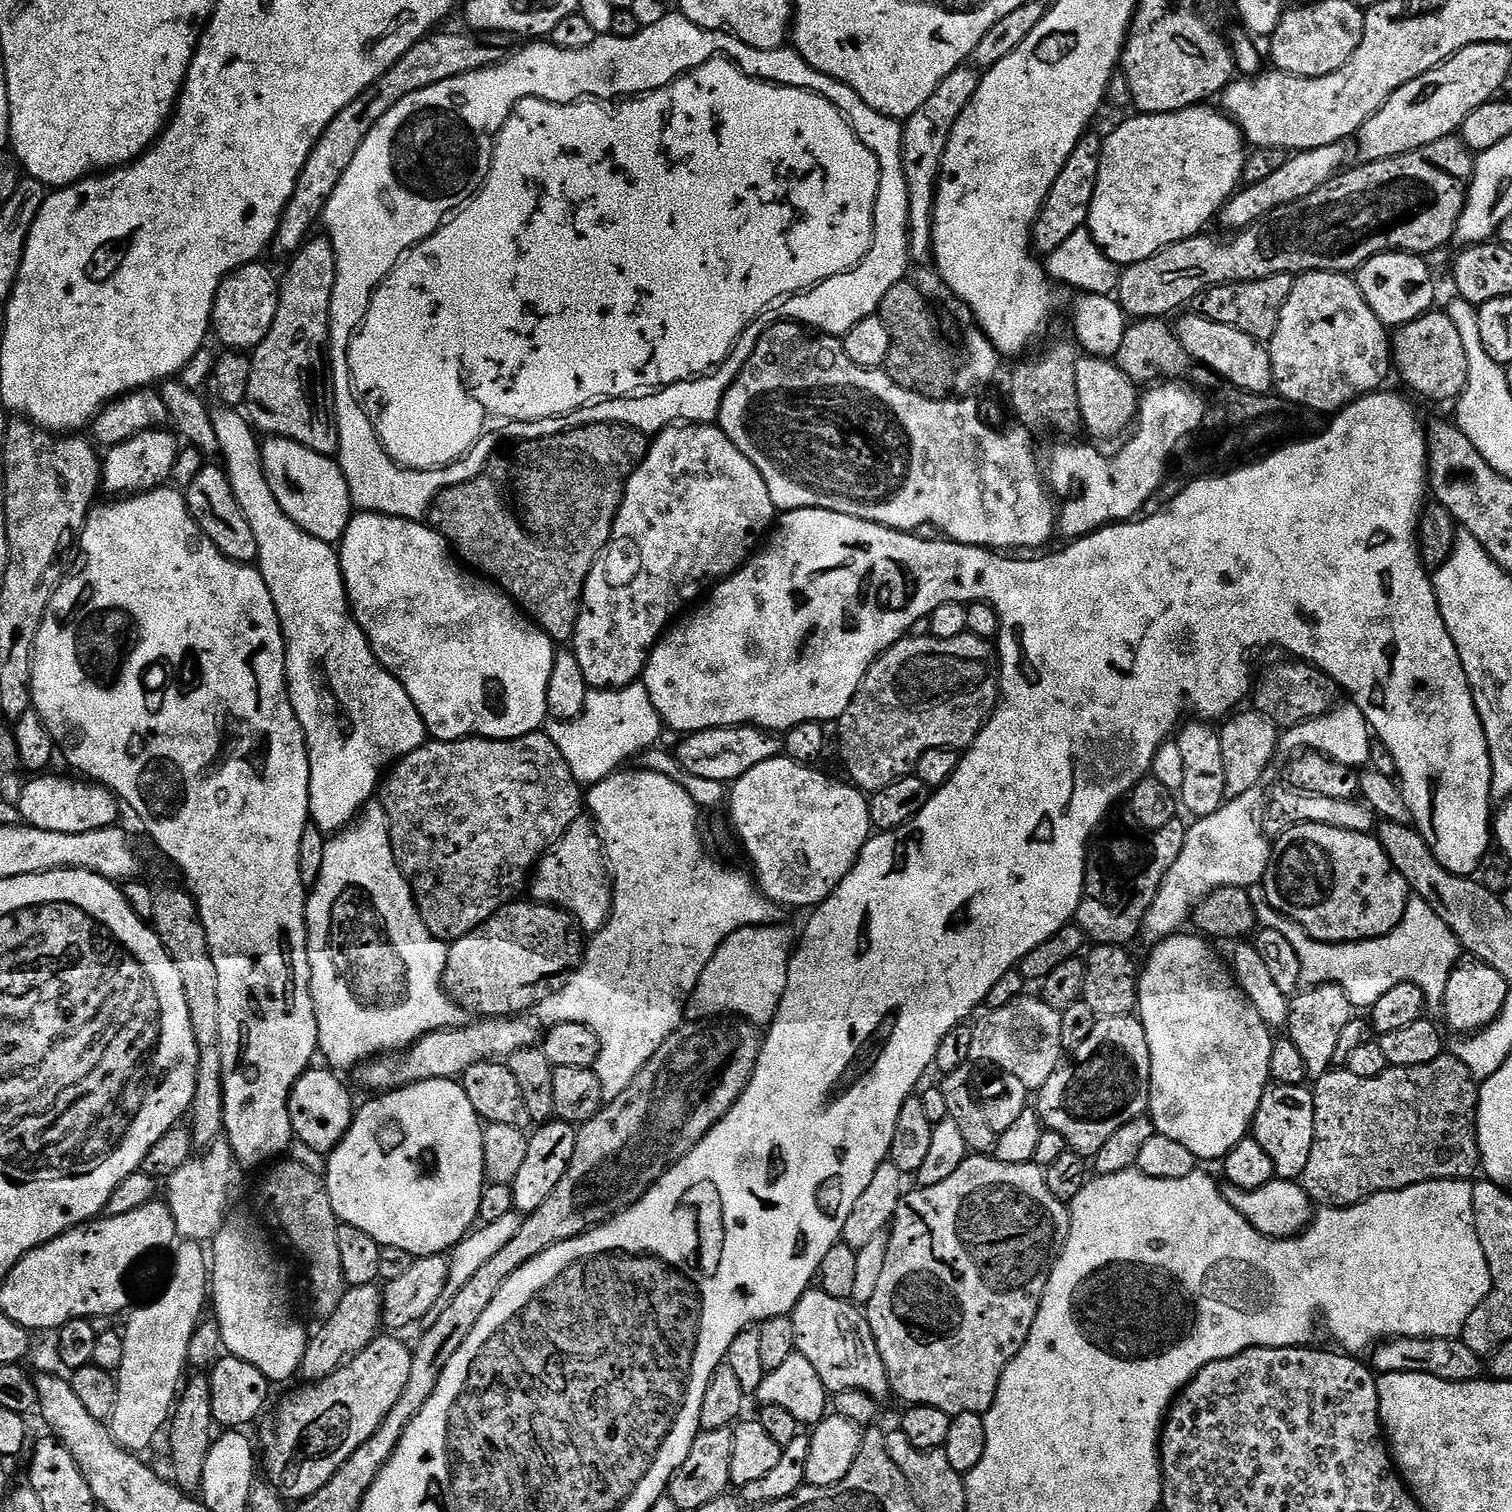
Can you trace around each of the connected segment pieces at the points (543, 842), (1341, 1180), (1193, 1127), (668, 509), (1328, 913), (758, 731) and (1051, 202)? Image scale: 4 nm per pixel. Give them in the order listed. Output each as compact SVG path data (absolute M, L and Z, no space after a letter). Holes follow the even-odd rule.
M544 730L532 732L528 736L520 736L516 740L429 739L421 748L402 757L392 765L390 771L383 777L378 800L383 804L388 815L389 838L394 850L394 858L401 874L408 879L408 884L412 887L416 909L420 912L424 925L428 927L432 936L436 940L445 942L451 942L470 934L478 926L482 926L492 919L499 908L503 908L505 904L513 903L517 899L516 891L523 884L525 887L529 883L530 873L536 865L556 847L557 842L566 834L566 830L570 830L572 823L581 819L582 816L582 786L576 781L574 774L570 774L570 766L566 762L566 758L562 758L558 746L554 746L554 742Z
M1442 1054L1434 1058L1434 1062L1409 1068L1389 1066L1382 1074L1372 1078L1360 1078L1358 1074L1347 1070L1336 1071L1329 1070L1319 1077L1315 1081L1312 1094L1314 1098L1314 1146L1310 1150L1310 1162L1306 1162L1302 1183L1308 1192L1308 1197L1317 1205L1325 1208L1348 1208L1352 1204L1361 1204L1369 1196L1379 1192L1402 1190L1411 1184L1421 1184L1431 1180L1468 1180L1481 1171L1480 1147L1476 1137L1476 1107L1480 1101L1480 1089L1476 1077L1470 1074L1468 1067L1457 1056Z
M1184 935L1165 936L1163 940L1159 941L1153 947L1156 949L1148 956L1148 965L1142 968L1138 976L1138 1020L1146 1034L1146 1042L1150 1046L1148 1112L1152 1117L1152 1125L1154 1125L1159 1135L1174 1138L1174 1142L1186 1146L1186 1150L1190 1150L1190 1154L1196 1157L1197 1161L1217 1160L1217 1162L1220 1162L1249 1135L1252 1120L1255 1118L1258 1106L1262 1102L1262 1094L1270 1086L1270 1057L1273 1054L1275 1039L1271 1030L1268 1029L1267 1022L1264 1021L1263 1014L1248 1001L1249 993L1237 984L1229 965L1227 968L1223 964L1219 954L1212 948L1214 946L1203 935Z
M699 422L691 426L672 426L661 431L658 439L668 447L664 452L668 473L664 480L652 480L649 484L633 479L630 488L636 491L636 496L629 495L626 500L627 507L632 507L648 523L648 528L635 528L628 524L615 533L602 566L604 564L605 570L616 576L616 584L606 573L596 570L585 582L583 607L574 635L574 651L578 666L582 666L582 674L592 690L624 688L637 683L644 675L652 649L665 635L669 625L685 610L691 609L709 589L739 572L761 547L760 539L764 535L765 539L773 531L778 520L778 509L772 501L764 475L719 426ZM615 588L616 612L599 612L592 608L602 603L604 596L610 595Z
M1299 824L1283 832L1275 841L1271 863L1280 864L1284 871L1284 876L1278 877L1276 884L1280 887L1281 898L1288 900L1289 913L1300 918L1309 916L1316 924L1323 920L1352 920L1349 937L1358 940L1374 940L1377 936L1388 935L1399 926L1408 908L1410 889L1406 878L1402 878L1400 871L1392 865L1377 837L1366 832L1338 830L1321 824Z
M755 726L735 728L707 728L685 735L676 748L676 760L684 772L696 780L713 780L720 784L737 780L746 770L754 770L758 762L770 762L770 758L784 752L783 739L777 733Z
M1086 134L1074 146L1066 166L1054 178L1054 186L1050 186L1050 194L1044 199L1044 205L1040 213L1036 215L1036 222L1032 226L1032 243L1037 253L1052 253L1068 239L1075 237L1088 223L1090 206L1094 198L1094 190L1098 182L1098 170L1100 169L1101 137Z

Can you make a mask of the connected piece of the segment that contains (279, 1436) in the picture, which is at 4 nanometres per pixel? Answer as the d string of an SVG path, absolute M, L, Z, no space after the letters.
M395 1335L377 1336L374 1343L345 1362L333 1376L305 1383L301 1392L294 1393L281 1406L276 1416L276 1433L268 1444L268 1453L265 1456L263 1453L262 1460L268 1463L267 1479L285 1501L299 1502L322 1490L322 1486L326 1486L326 1482L330 1482L330 1478L334 1478L337 1470L344 1465L346 1458L350 1458L350 1454L354 1454L354 1450L358 1450L358 1446L362 1446L362 1442L366 1442L370 1434L382 1426L382 1418L394 1410L394 1402L398 1402L410 1378L412 1348L392 1336Z

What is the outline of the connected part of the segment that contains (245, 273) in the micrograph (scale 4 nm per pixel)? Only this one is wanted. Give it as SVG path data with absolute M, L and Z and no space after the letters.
M264 262L245 265L225 276L216 291L216 301L212 307L214 336L221 340L228 350L253 350L266 338L276 321L280 301L280 280Z

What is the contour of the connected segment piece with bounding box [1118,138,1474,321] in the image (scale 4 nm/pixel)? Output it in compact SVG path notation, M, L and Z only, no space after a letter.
M1449 138L1435 145L1434 152L1440 156L1449 156L1452 159L1452 176L1444 168L1439 168L1434 161L1428 157L1427 151L1407 152L1401 156L1394 156L1391 160L1373 160L1361 163L1361 168L1349 167L1341 171L1340 175L1334 177L1326 187L1314 190L1306 198L1302 198L1293 204L1287 204L1281 208L1275 208L1268 216L1263 216L1256 224L1251 224L1249 228L1237 231L1236 236L1229 244L1223 244L1220 240L1215 240L1209 234L1192 236L1189 240L1183 240L1177 244L1171 244L1168 248L1162 248L1158 254L1151 255L1150 258L1143 259L1142 262L1134 262L1127 265L1120 273L1120 284L1118 289L1118 303L1123 308L1125 316L1133 321L1168 318L1175 308L1180 308L1183 304L1188 304L1197 299L1209 288L1216 288L1219 284L1241 284L1247 280L1261 280L1267 276L1277 276L1278 274L1303 274L1305 272L1343 272L1345 274L1355 273L1370 258L1381 256L1383 252L1410 252L1413 254L1428 254L1424 252L1436 252L1443 244L1453 243L1456 234L1456 217L1462 214L1464 203L1468 197L1468 185L1472 182L1472 169L1474 167L1474 156L1467 144L1456 138Z

